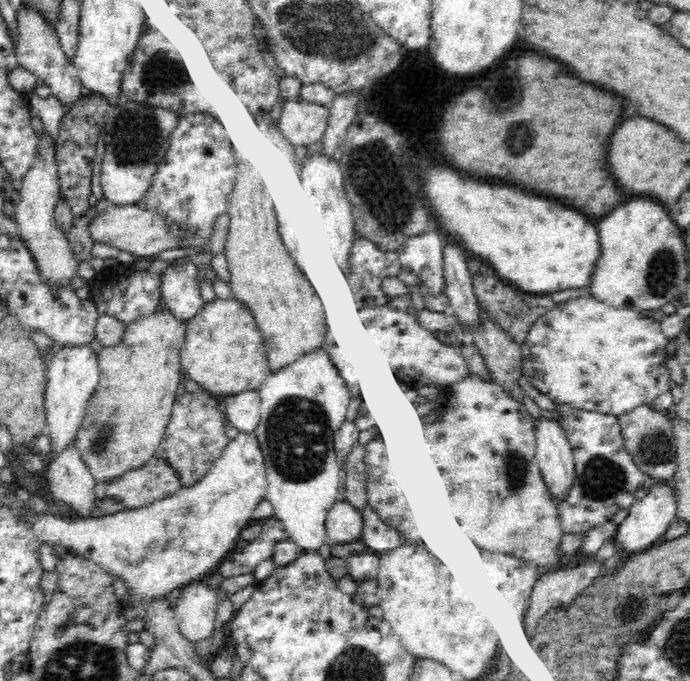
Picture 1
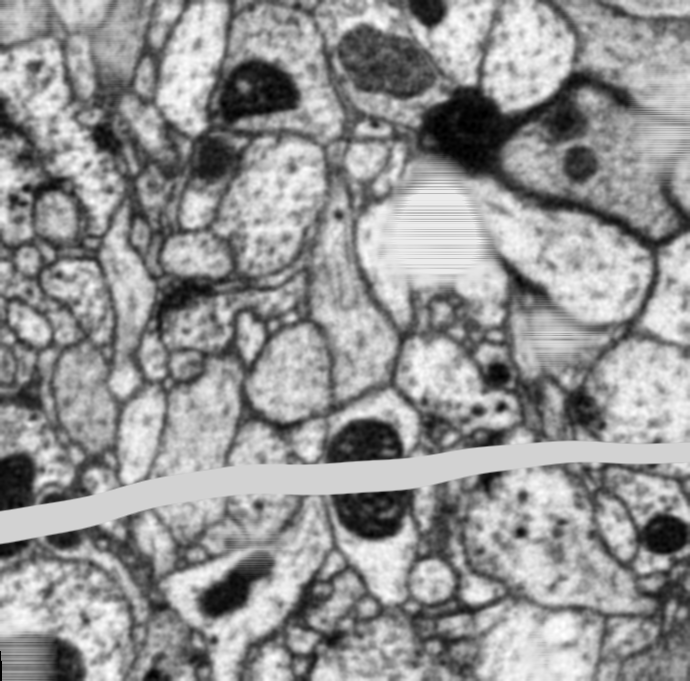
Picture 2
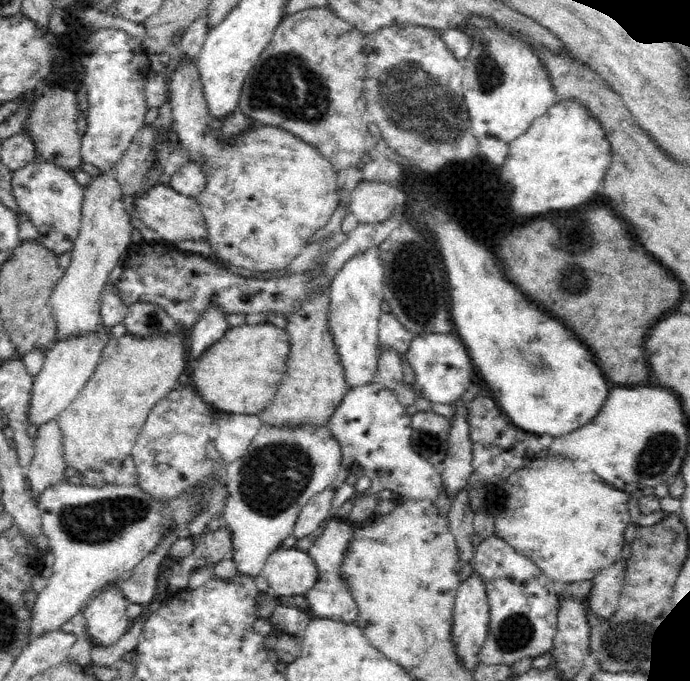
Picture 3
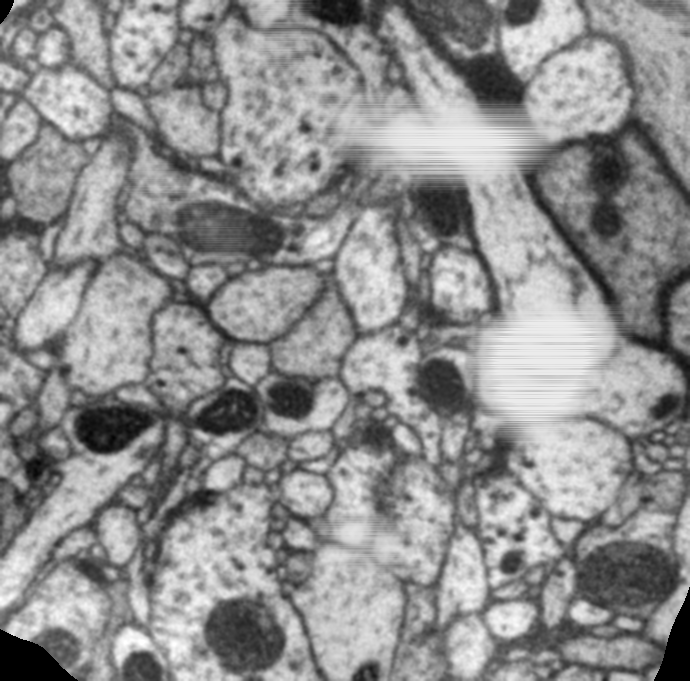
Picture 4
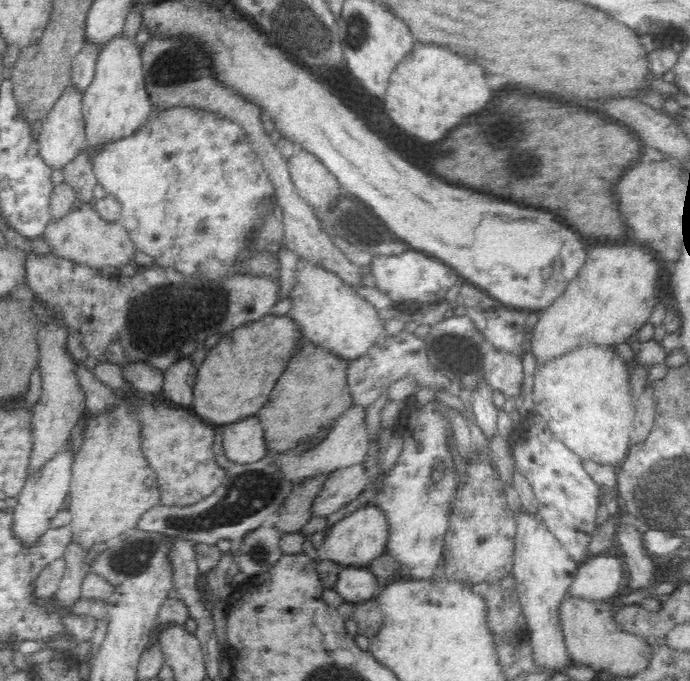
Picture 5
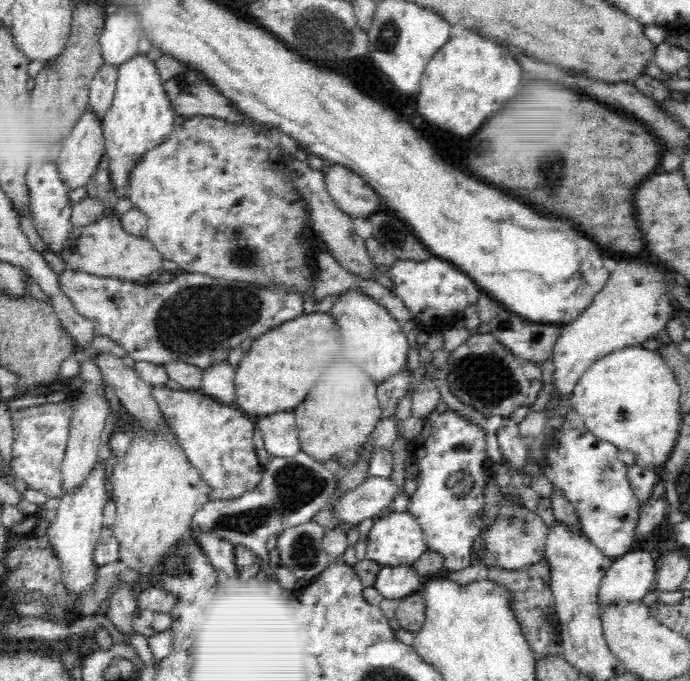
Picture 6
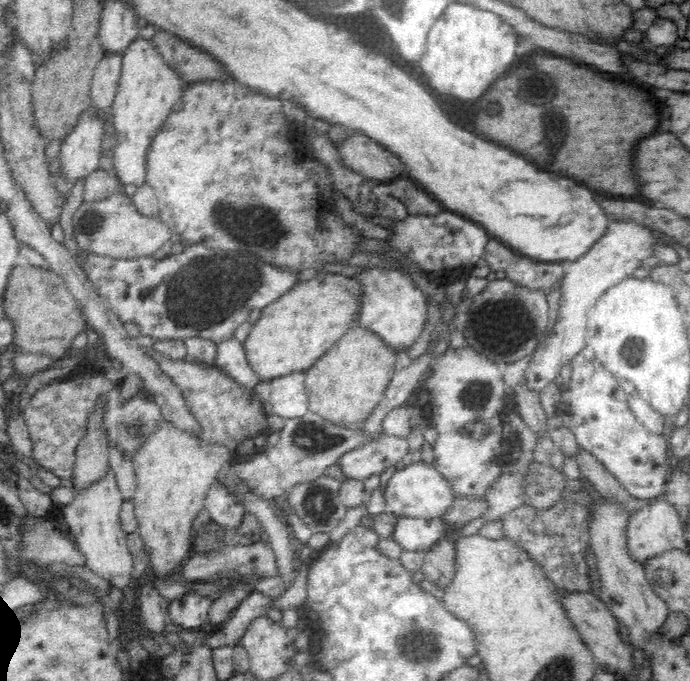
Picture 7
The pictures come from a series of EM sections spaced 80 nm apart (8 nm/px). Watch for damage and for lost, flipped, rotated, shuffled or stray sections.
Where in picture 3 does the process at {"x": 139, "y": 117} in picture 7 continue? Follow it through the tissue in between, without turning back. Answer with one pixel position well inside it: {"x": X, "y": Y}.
{"x": 232, "y": 50}

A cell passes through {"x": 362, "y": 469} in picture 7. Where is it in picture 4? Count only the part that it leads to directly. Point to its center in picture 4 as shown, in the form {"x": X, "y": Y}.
{"x": 311, "y": 446}

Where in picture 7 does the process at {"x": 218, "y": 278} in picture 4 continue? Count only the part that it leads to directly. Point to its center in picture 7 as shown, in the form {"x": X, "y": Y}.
{"x": 231, "y": 355}

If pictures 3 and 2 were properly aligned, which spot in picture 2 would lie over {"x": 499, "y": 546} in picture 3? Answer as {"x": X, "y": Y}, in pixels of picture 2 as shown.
{"x": 612, "y": 469}

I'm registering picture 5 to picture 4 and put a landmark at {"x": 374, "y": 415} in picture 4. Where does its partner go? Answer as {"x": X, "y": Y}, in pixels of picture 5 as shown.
{"x": 405, "y": 410}

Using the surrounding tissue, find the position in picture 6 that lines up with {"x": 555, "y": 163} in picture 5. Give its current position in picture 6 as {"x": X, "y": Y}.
{"x": 578, "y": 164}

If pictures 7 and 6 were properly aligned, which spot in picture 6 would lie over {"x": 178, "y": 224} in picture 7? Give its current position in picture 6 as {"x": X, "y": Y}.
{"x": 168, "y": 252}

